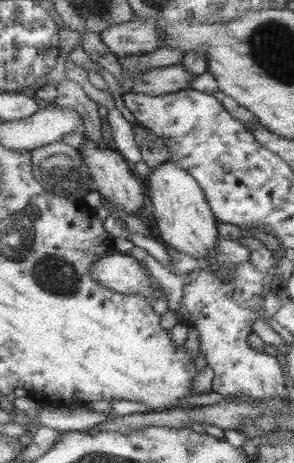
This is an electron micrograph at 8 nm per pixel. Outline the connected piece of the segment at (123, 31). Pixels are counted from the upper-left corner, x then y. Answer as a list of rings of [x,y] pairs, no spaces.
[[[142,21],[113,24],[101,35],[108,50],[119,58],[152,53],[163,46],[166,38],[163,31],[157,31],[155,24]]]

